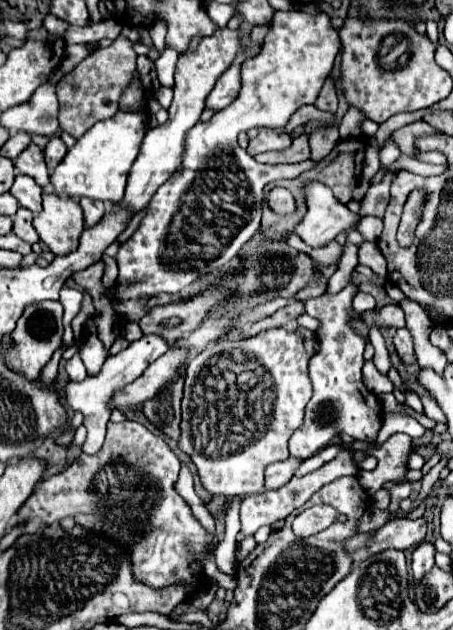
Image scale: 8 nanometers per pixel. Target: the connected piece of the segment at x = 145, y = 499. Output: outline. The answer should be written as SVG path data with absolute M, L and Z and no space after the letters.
M125 420L121 424L109 422L105 444L101 446L101 450L97 454L81 452L65 472L41 480L39 488L19 510L19 520L29 522L31 518L39 516L45 524L53 524L63 520L65 516L73 516L79 526L89 526L95 532L105 532L111 538L127 544L127 548L131 550L133 572L141 582L153 588L165 588L177 580L191 582L193 570L187 566L187 562L191 560L189 548L193 548L199 560L203 562L209 536L191 514L191 508L185 504L185 500L175 492L173 484L177 480L177 474L179 458L171 452L163 438L159 438L157 434L149 432L143 424L133 420Z

